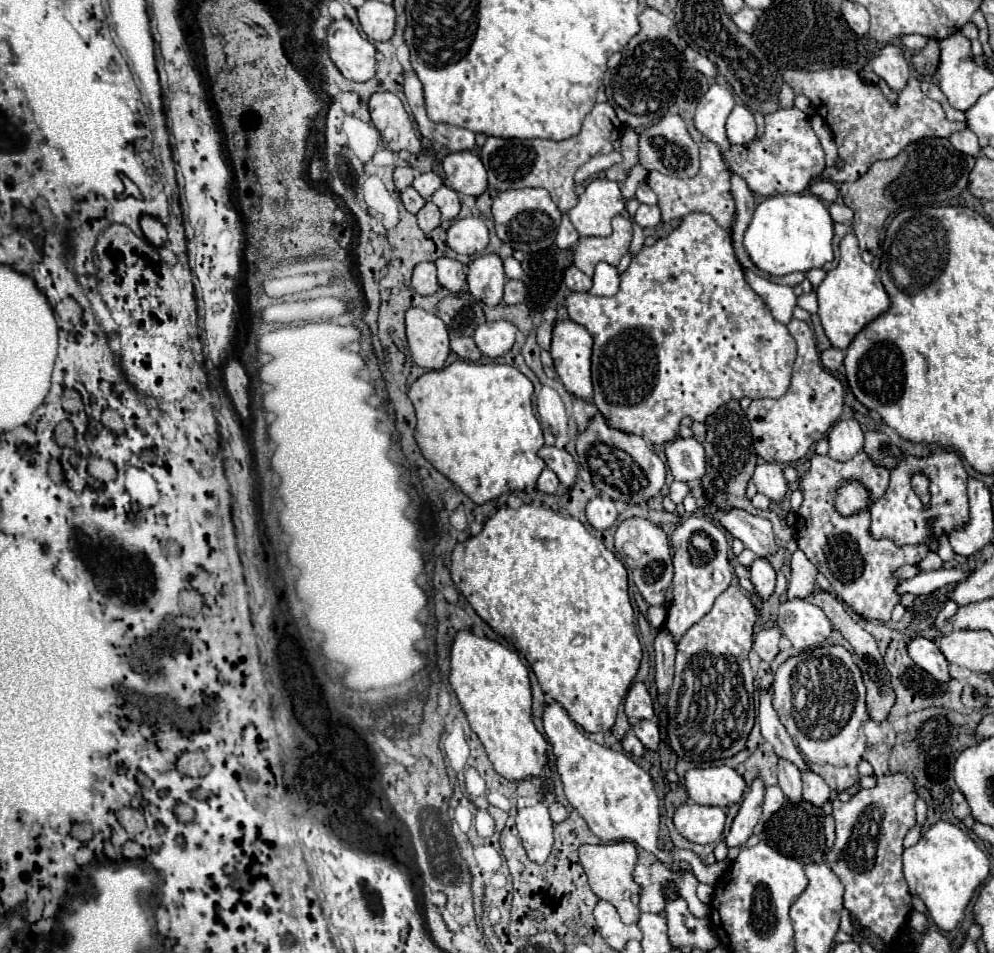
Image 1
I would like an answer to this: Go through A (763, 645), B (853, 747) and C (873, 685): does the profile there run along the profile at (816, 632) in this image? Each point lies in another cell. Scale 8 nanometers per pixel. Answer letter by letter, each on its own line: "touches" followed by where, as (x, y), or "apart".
A: touches (780, 631)
B: touches (812, 649)
C: touches (824, 613)

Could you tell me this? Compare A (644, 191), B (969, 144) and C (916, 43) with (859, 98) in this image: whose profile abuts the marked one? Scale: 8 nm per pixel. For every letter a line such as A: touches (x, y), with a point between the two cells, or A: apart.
A: apart
B: touches (955, 131)
C: apart

